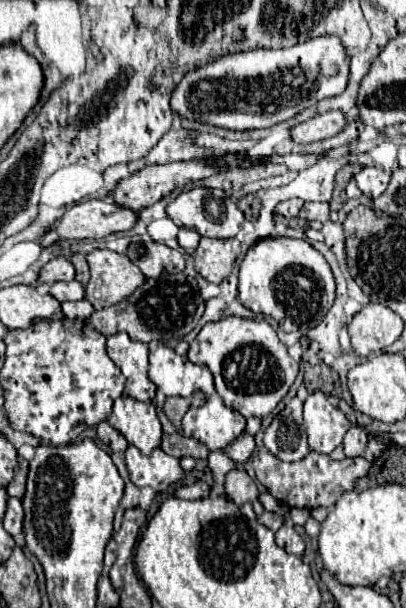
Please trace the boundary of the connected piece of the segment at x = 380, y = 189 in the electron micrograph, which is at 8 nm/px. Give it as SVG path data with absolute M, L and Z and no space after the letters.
M361 168L361 172L355 174L355 182L363 192L363 196L375 200L385 192L389 184L389 172L381 168Z

